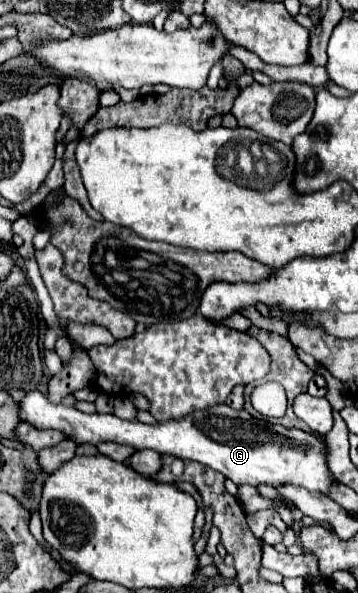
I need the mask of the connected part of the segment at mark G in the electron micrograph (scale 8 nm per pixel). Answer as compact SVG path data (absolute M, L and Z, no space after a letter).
M30 391L20 403L20 421L44 431L62 431L76 443L100 445L112 441L118 445L128 445L136 451L152 449L160 455L198 461L214 471L220 471L236 485L256 487L266 483L276 489L290 483L320 495L328 495L332 485L338 485L328 469L328 445L324 437L268 423L266 419L256 419L248 411L236 411L228 405L214 405L206 411L196 411L182 421L146 425L140 421L124 421L116 415L86 415L74 407L48 401L48 397L40 391Z

